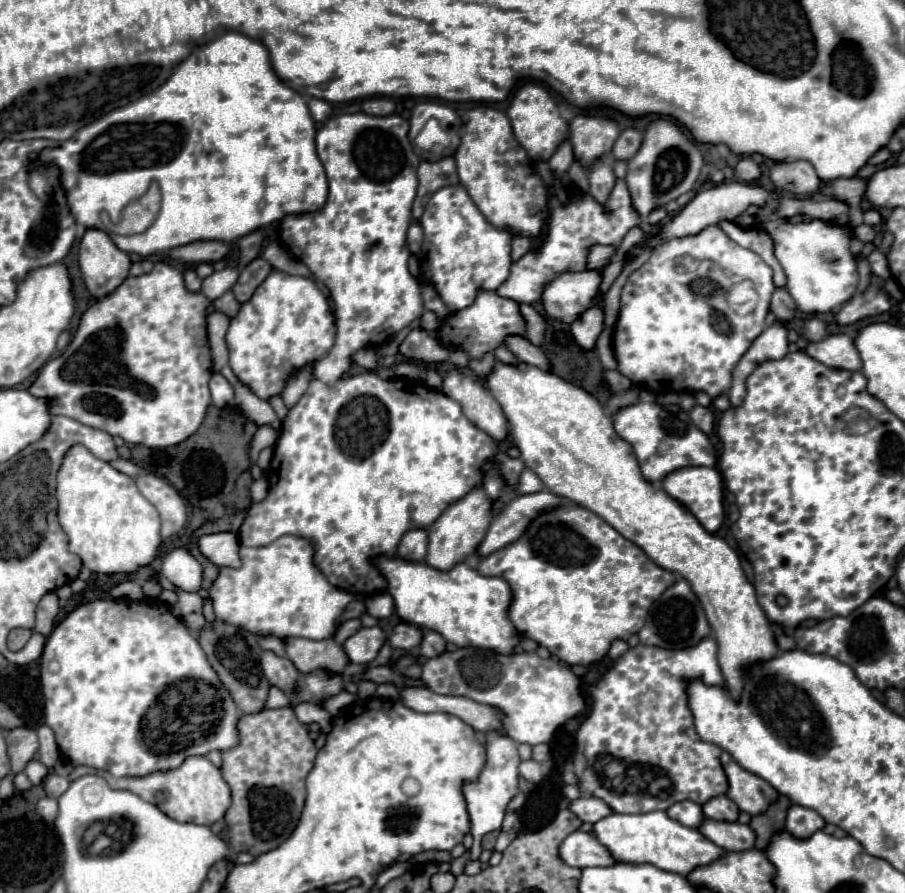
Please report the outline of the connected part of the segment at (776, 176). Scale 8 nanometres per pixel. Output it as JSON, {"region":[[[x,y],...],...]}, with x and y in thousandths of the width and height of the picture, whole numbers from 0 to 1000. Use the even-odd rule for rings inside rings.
{"region":[[[891,179],[853,181],[851,202],[866,213],[875,213],[877,217],[897,217],[897,215],[902,215],[904,206],[906,206],[906,199],[904,199],[899,186]]]}

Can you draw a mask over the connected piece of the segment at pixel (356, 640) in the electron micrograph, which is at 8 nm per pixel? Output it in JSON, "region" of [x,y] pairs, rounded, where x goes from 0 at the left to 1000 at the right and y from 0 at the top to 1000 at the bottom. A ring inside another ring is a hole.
{"region":[[[398,703],[393,710],[389,710],[380,721],[380,730],[389,744],[407,744],[415,737],[420,723],[424,719],[422,703]]]}

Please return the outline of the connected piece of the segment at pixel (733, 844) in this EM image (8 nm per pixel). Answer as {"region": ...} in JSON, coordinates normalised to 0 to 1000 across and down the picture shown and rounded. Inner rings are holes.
{"region":[[[778,916],[771,925],[771,932],[778,934],[785,943],[807,952],[829,952],[833,950],[833,932],[827,923],[818,920],[793,920],[787,916]]]}

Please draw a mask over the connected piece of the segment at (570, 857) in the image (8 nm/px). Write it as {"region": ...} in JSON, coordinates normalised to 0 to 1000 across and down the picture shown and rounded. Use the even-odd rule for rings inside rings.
{"region":[[[632,932],[619,945],[619,961],[628,970],[648,972],[648,970],[674,970],[678,968],[672,952],[650,932]]]}

